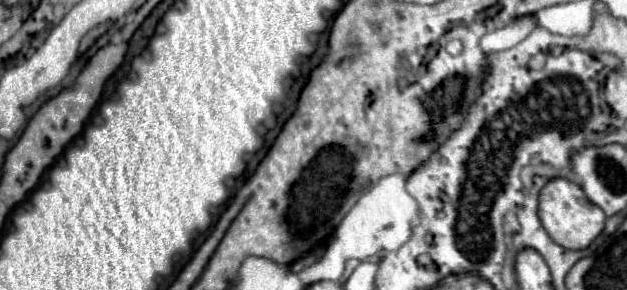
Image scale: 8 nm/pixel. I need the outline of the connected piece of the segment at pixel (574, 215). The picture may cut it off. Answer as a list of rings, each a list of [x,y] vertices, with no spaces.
[[[555,177],[547,181],[539,193],[539,219],[543,221],[549,237],[565,249],[585,249],[601,231],[605,223],[605,213],[593,205],[583,189],[563,177]]]

